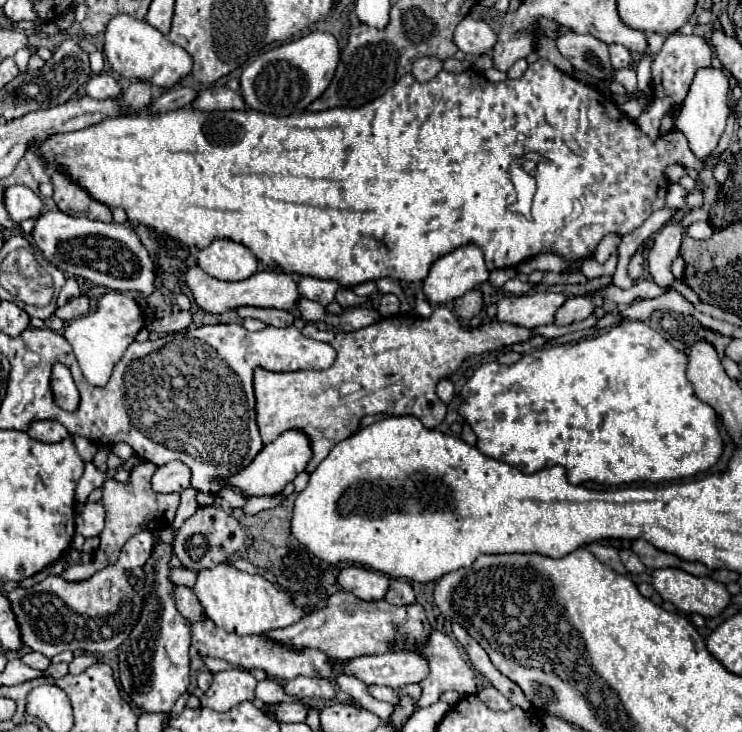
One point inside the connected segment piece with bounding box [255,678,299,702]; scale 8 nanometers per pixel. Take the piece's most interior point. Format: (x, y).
(268, 690)

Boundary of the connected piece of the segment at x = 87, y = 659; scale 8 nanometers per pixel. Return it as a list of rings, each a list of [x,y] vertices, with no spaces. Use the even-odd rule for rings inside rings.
[[[87,654],[87,656],[75,656],[69,662],[69,674],[81,674],[81,672],[85,672],[95,662],[97,662],[97,659],[91,654]]]

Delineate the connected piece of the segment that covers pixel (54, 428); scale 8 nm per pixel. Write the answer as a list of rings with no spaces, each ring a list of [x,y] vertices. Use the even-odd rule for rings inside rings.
[[[51,420],[33,422],[33,426],[27,430],[27,434],[39,442],[61,442],[63,438],[69,436],[65,426],[61,426],[59,422],[51,422]]]

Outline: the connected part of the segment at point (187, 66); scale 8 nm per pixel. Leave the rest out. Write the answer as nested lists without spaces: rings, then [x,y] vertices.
[[[117,14],[107,24],[103,54],[119,76],[125,76],[129,80],[151,82],[159,88],[173,88],[193,68],[193,58],[189,56],[187,50],[169,42],[157,28],[149,26],[143,20],[135,20],[133,16],[127,16],[127,14]]]

